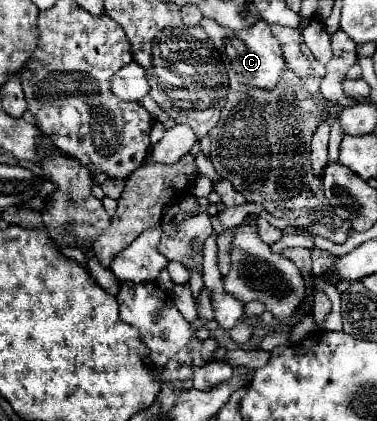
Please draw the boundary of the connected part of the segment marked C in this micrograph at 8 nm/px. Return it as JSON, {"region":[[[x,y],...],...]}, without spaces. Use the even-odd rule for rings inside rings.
{"region":[[[201,19],[201,27],[209,35],[209,39],[213,39],[217,51],[221,53],[221,61],[225,63],[229,75],[229,85],[235,91],[241,91],[245,87],[273,91],[277,87],[287,65],[281,51],[281,43],[271,35],[271,29],[265,21],[255,23],[253,27],[249,27],[249,31],[229,31],[227,27],[217,25],[213,19]]]}

